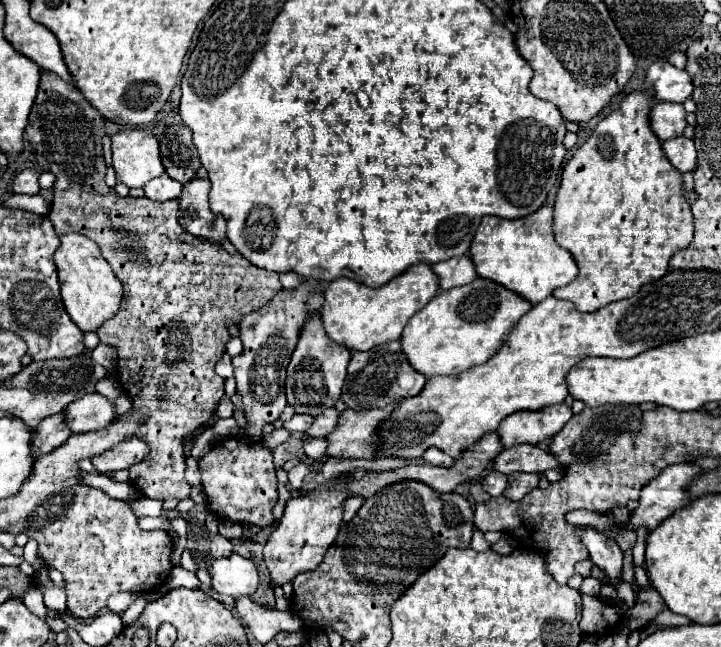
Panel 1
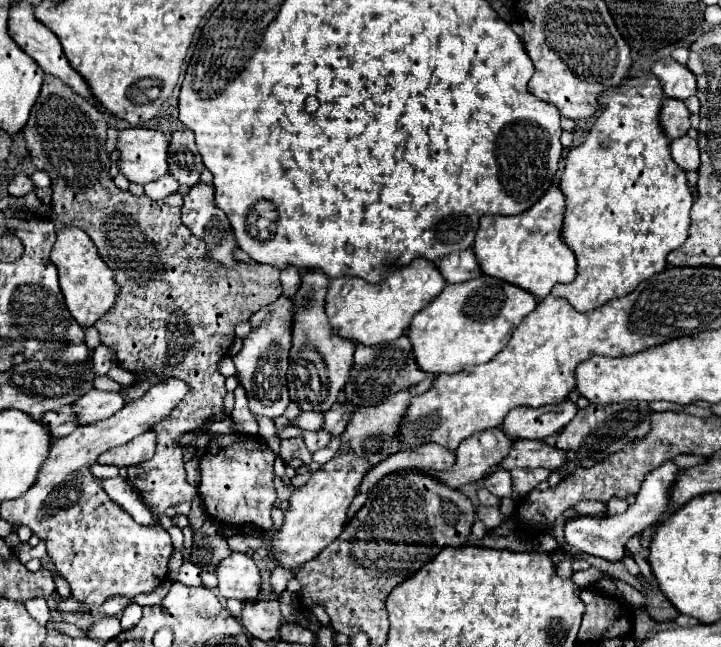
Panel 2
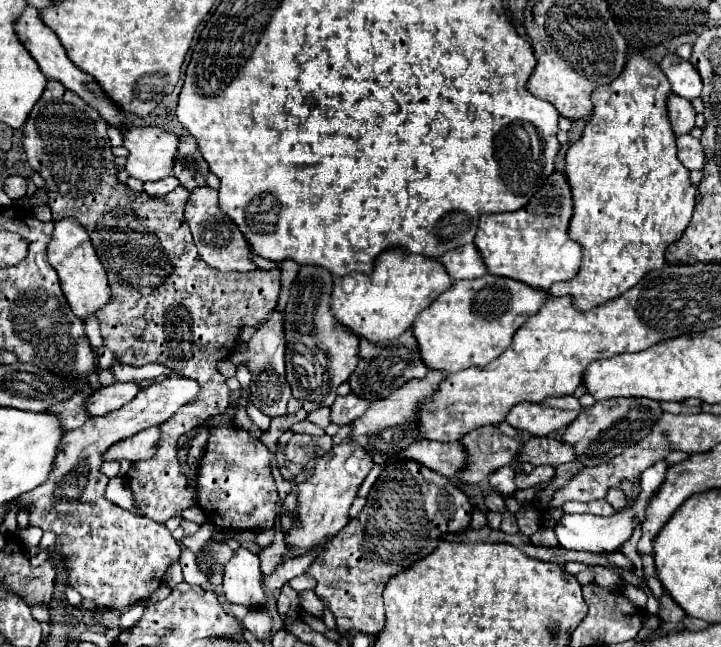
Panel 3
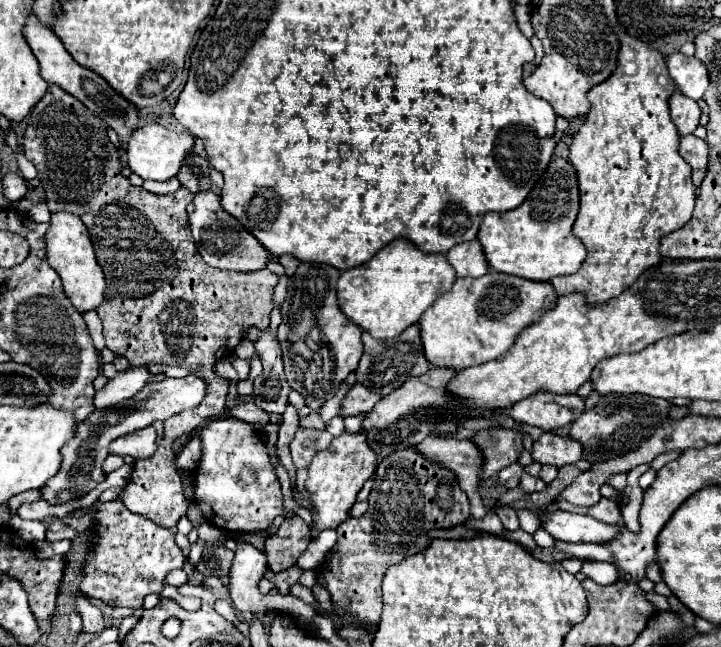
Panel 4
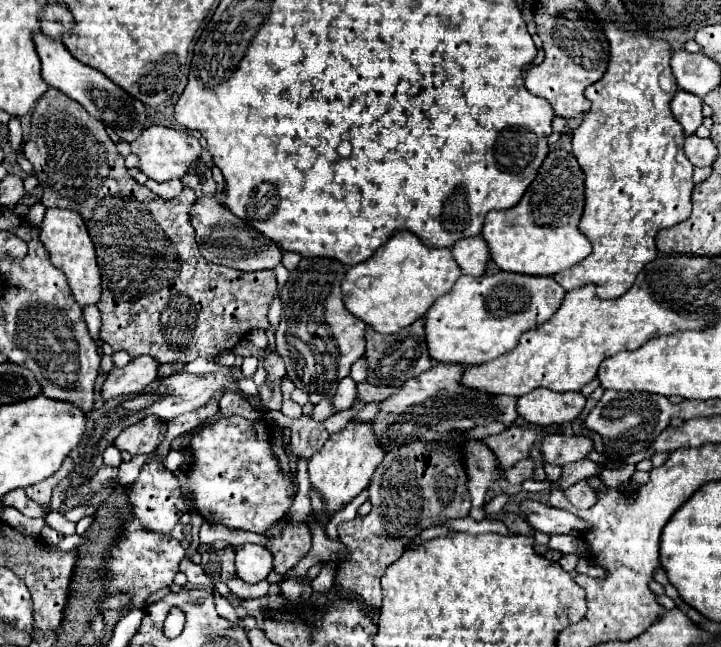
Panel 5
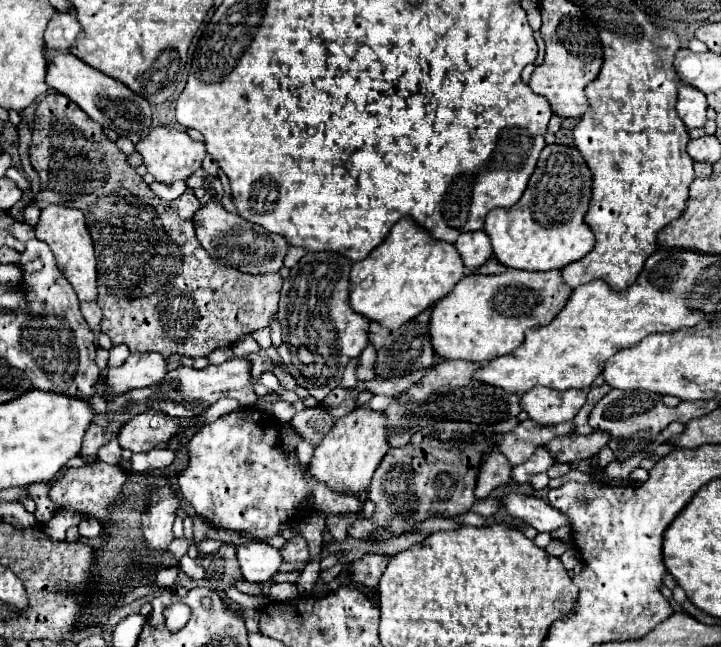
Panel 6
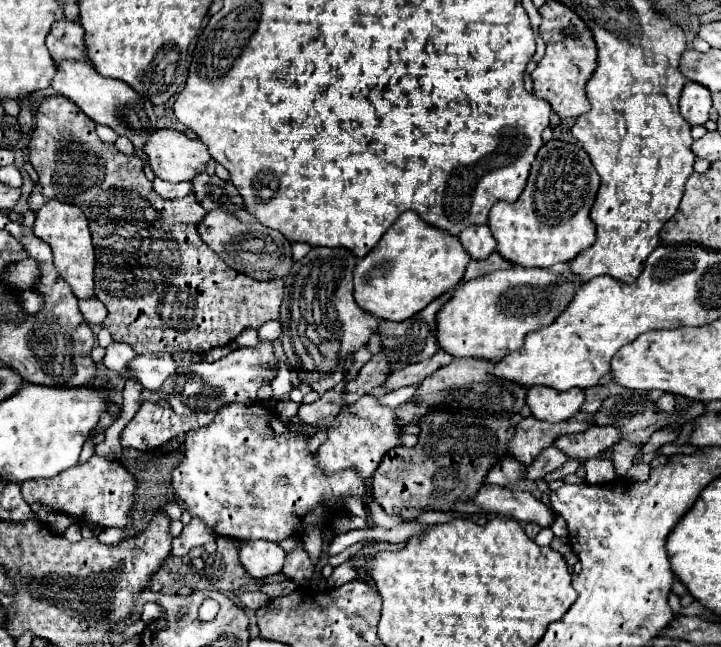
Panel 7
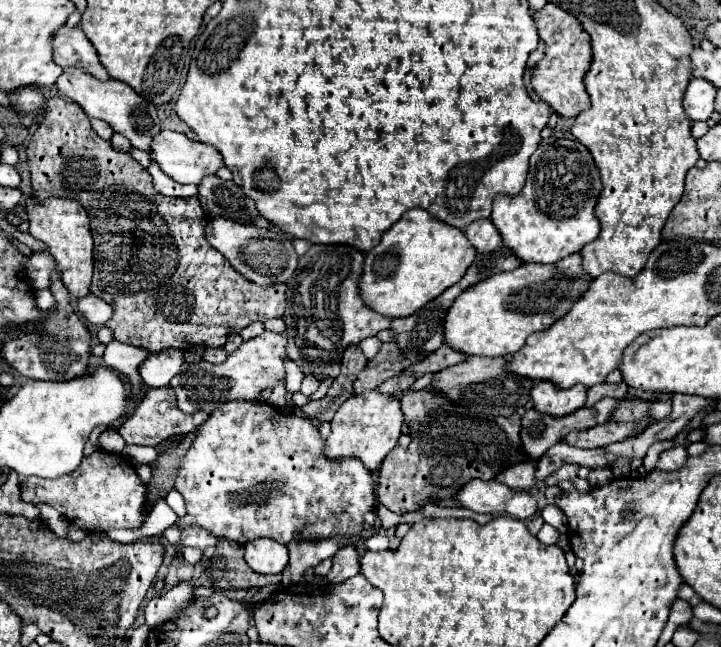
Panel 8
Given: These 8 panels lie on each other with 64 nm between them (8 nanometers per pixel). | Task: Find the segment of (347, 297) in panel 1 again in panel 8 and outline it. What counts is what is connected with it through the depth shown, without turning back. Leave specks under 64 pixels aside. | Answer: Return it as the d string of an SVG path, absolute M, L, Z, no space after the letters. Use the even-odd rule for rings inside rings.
M414 208L404 212L404 216L384 232L376 248L366 252L360 294L372 310L390 318L404 318L456 284L474 258L476 248L468 242L462 228L434 218L424 208Z

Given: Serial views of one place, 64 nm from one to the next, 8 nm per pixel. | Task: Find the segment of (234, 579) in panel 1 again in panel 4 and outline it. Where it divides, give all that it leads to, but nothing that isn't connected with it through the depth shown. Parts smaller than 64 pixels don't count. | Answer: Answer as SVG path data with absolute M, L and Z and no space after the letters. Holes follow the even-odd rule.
M238 542L230 568L230 596L238 612L266 612L266 604L260 604L258 582L268 572L268 558L256 546Z

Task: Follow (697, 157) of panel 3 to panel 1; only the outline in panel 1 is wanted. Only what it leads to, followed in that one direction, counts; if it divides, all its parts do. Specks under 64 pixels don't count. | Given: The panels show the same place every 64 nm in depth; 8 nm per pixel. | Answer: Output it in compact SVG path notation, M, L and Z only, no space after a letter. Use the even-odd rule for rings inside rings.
M672 138L664 142L662 146L666 158L680 170L680 172L692 172L696 170L696 148L690 138Z

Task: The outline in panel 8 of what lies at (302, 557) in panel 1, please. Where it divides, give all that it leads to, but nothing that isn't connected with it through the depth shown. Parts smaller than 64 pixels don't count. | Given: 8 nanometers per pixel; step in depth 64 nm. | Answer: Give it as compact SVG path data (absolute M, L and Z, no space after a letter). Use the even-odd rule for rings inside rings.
M378 390L352 394L332 418L332 434L326 440L324 454L328 458L360 458L368 470L376 472L386 454L396 446L402 424L404 414L400 410L400 400L392 394L382 394Z

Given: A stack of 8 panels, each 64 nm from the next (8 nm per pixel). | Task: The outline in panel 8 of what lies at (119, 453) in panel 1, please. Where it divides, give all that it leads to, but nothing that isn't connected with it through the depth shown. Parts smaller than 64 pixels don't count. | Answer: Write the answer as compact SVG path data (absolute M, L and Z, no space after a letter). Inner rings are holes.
M148 390L142 398L142 402L136 406L134 414L118 428L118 434L126 440L126 444L140 444L140 446L156 446L162 440L174 436L174 434L188 434L192 430L196 430L202 422L206 420L206 416L202 416L200 412L196 414L186 414L178 408L176 402L168 402L162 400L158 404L154 404L154 390Z

